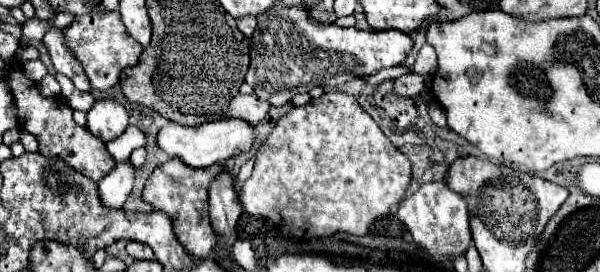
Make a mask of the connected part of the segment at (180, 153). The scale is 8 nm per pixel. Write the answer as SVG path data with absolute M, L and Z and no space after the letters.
M220 118L216 122L204 122L194 128L186 128L182 124L168 124L158 132L158 146L170 156L170 158L180 158L188 166L194 168L206 168L212 164L222 164L224 160L250 152L254 148L258 136L256 126L248 126L248 122L240 122L240 118Z

